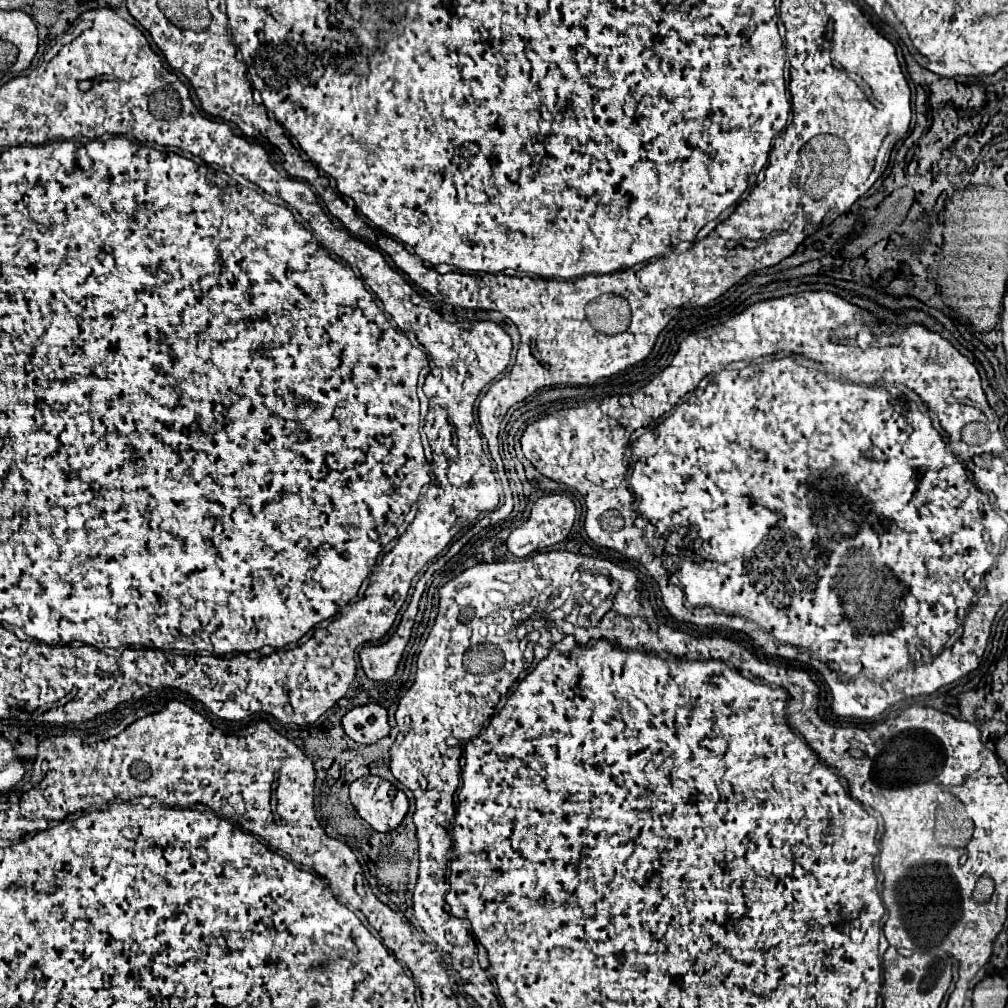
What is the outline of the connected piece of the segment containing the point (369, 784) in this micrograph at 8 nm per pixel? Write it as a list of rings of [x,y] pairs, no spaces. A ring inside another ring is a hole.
[[[371,774],[351,784],[351,804],[379,832],[397,828],[409,810],[409,798],[403,790]]]

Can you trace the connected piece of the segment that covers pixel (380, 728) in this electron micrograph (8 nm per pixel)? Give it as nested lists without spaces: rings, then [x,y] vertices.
[[[363,704],[349,710],[341,720],[349,738],[359,744],[373,744],[379,742],[383,736],[389,734],[391,726],[387,720],[387,710],[379,704]]]

